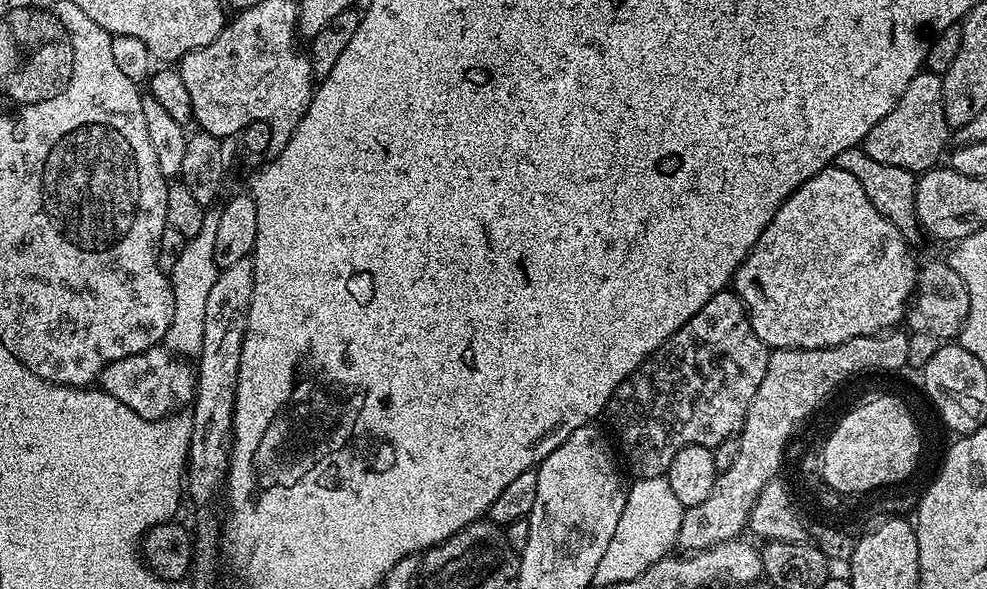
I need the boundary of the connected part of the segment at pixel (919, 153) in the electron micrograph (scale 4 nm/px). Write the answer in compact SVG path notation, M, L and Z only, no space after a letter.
M922 70L910 82L910 86L902 90L902 98L898 98L890 114L879 120L870 134L866 134L862 147L870 158L886 166L902 166L902 170L919 174L941 163L949 147L948 135L950 129L944 109L944 81L937 73Z

